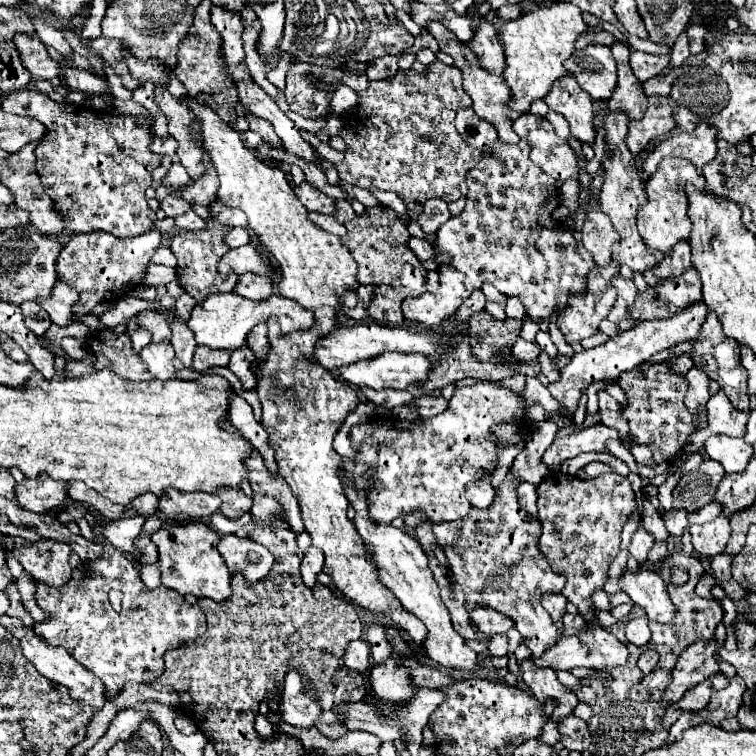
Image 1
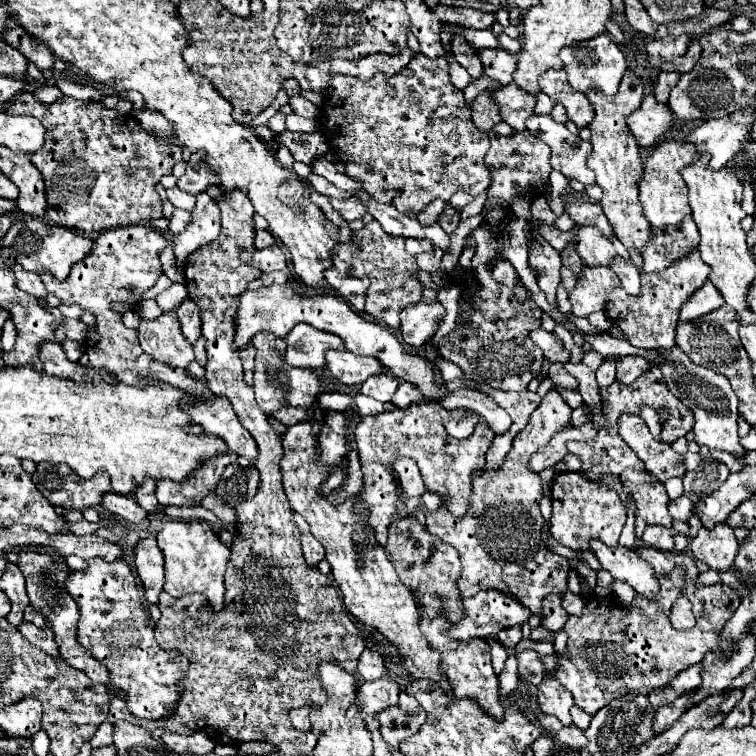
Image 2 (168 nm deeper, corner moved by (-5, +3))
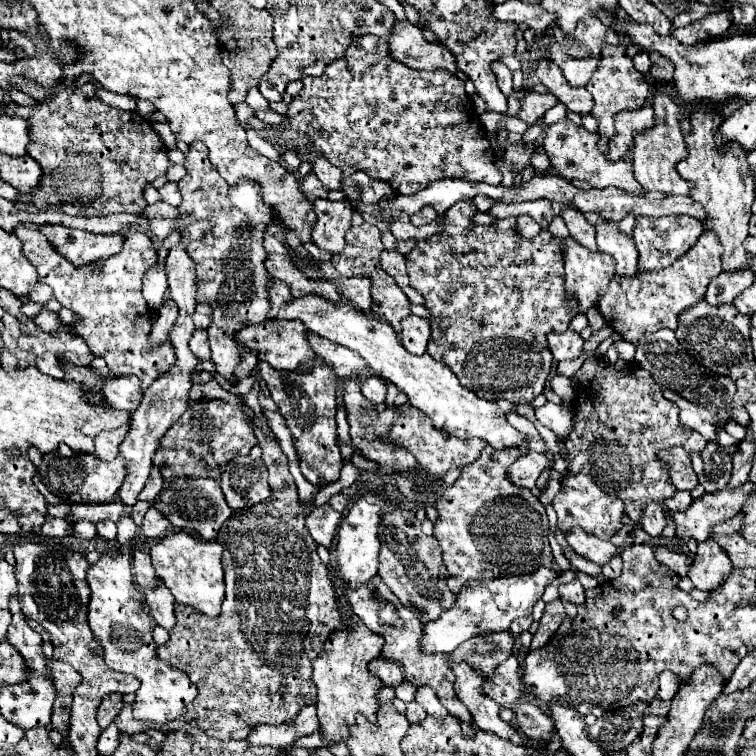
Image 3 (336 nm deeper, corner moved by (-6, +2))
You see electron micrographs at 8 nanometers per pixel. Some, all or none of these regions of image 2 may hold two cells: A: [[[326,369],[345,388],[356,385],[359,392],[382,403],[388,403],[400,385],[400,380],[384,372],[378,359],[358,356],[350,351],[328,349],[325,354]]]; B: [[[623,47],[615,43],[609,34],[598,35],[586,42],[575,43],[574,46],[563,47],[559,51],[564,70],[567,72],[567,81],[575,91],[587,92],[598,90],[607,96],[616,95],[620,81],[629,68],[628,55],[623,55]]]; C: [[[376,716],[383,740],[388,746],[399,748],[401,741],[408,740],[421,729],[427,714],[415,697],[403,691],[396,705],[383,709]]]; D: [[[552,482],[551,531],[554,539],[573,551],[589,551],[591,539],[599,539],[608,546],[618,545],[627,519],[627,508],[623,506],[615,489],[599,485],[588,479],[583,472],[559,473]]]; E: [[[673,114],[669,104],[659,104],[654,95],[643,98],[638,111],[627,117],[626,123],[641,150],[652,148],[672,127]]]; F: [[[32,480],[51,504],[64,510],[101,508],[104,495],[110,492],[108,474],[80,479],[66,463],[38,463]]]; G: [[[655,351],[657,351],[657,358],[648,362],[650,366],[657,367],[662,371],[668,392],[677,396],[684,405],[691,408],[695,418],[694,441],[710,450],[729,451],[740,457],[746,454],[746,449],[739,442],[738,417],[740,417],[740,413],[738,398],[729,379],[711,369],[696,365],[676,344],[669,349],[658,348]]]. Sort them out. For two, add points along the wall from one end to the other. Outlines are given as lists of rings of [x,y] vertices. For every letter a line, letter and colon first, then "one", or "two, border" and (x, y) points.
A: two, border (383, 372), (372, 374), (358, 388)
B: one
C: one
D: one
E: one
F: one
G: one

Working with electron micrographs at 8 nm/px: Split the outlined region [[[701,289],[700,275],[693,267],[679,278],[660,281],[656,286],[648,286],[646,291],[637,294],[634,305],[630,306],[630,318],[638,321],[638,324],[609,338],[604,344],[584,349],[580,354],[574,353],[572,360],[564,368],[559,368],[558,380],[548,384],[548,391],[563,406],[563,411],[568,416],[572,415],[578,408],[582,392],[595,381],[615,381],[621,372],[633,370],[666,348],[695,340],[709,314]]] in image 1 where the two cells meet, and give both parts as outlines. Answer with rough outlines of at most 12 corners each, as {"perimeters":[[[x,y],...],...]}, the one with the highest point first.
{"perimeters":[[[693,267],[637,294],[630,318],[671,318],[703,301]],[[701,301],[574,353],[548,391],[567,415],[595,381],[695,340]]]}

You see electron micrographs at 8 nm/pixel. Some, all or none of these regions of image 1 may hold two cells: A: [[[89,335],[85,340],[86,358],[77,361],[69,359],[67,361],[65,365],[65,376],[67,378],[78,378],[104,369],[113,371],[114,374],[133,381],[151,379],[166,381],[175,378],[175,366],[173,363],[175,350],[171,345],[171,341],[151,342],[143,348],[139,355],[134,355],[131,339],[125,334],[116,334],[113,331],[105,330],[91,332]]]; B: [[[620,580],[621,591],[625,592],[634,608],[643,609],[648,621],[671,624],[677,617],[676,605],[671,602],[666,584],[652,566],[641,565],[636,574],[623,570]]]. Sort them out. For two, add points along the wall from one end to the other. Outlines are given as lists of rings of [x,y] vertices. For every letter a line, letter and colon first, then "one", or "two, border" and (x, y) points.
A: two, border (139, 355), (138, 357), (145, 365), (145, 369), (153, 378)
B: one

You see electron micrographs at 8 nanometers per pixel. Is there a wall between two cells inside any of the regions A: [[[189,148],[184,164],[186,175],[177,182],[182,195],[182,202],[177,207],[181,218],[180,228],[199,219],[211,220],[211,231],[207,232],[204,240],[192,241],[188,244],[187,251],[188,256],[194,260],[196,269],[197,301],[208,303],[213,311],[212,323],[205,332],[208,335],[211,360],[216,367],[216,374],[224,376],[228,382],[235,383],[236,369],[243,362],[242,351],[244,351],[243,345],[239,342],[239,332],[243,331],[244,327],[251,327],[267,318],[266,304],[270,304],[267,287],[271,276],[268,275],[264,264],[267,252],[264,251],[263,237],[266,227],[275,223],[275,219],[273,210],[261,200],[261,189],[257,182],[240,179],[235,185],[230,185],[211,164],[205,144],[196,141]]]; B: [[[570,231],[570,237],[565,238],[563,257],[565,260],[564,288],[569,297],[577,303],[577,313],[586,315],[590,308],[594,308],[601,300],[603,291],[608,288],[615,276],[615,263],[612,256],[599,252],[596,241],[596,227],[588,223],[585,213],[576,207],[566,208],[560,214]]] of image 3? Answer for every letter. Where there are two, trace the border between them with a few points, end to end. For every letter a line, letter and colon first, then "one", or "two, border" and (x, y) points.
A: one
B: two, border (570, 237), (589, 250), (598, 251)

